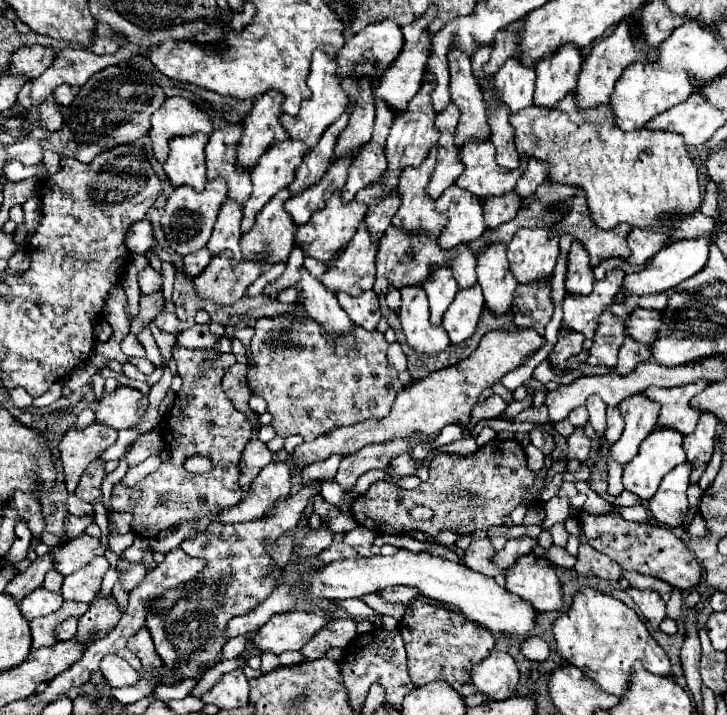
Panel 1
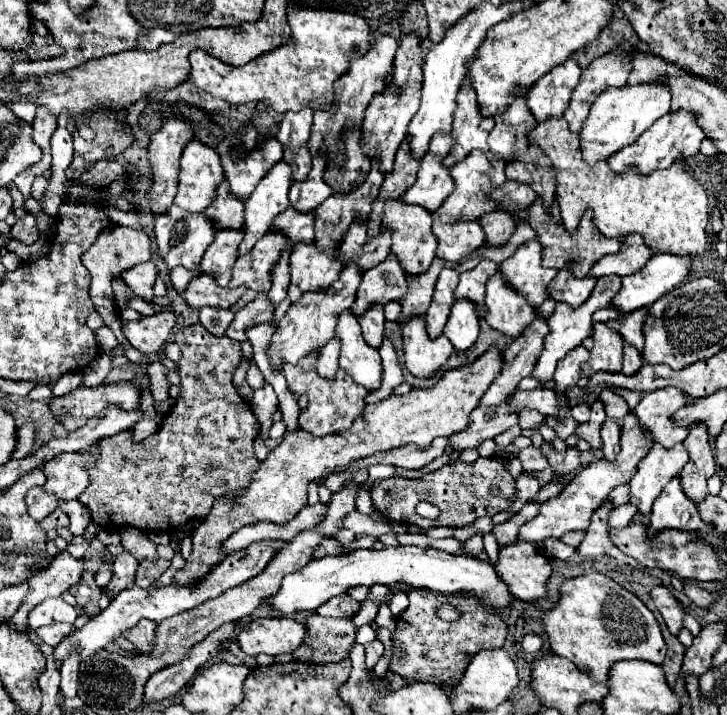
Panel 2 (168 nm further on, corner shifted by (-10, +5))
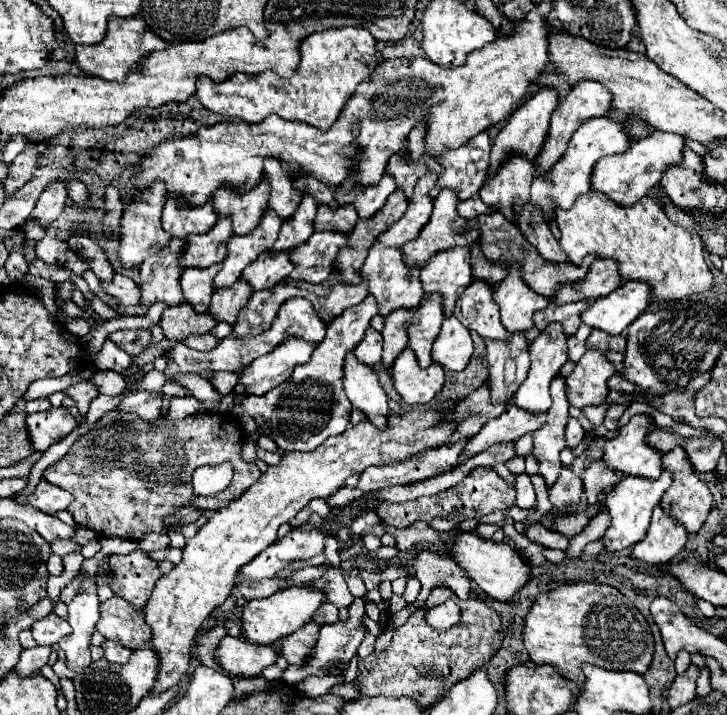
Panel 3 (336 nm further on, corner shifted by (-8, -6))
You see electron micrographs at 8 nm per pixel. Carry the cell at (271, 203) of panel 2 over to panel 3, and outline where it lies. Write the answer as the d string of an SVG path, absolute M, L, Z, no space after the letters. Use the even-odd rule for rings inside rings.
M268 211L262 217L262 223L260 223L258 231L252 231L246 237L232 235L232 239L228 239L228 243L226 243L228 251L226 251L224 261L222 261L222 269L214 277L212 287L214 289L226 289L226 287L234 285L240 279L242 271L250 263L254 263L258 259L258 255L272 249L274 241L278 239L280 225L282 225L282 221L278 219L278 215Z

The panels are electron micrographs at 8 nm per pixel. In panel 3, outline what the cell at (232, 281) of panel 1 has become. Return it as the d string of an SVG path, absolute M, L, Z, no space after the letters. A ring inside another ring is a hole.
M180 303L178 307L168 307L162 313L162 319L160 319L158 325L162 327L162 333L164 333L166 339L184 341L190 335L208 333L216 325L216 321L210 319L208 313L194 315L194 311L190 311L190 307Z

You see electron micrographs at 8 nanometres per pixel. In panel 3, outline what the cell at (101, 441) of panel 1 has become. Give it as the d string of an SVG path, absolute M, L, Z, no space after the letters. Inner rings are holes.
M44 479L38 483L34 493L30 495L18 495L14 497L16 503L20 505L32 505L40 509L42 513L54 515L56 511L66 509L72 503L72 495L68 491L62 491L60 487L54 487L52 483L44 483Z

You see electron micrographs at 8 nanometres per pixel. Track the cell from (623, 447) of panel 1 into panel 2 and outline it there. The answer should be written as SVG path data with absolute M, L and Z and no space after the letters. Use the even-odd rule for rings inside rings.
M630 412L624 420L622 420L622 450L618 454L616 460L606 460L606 458L600 458L600 460L594 460L590 462L588 466L584 466L570 482L568 486L552 500L544 502L538 516L530 522L526 522L520 532L518 532L518 540L524 542L544 542L546 538L554 536L554 538L560 538L562 534L570 532L570 530L580 530L580 532L586 532L590 524L590 518L594 514L594 510L608 498L608 494L620 486L620 484L628 484L628 480L632 478L632 472L636 472L636 466L638 462L644 458L644 454L652 448L654 440L652 436L648 434L648 430L644 430L644 426L640 426L640 420L634 412Z

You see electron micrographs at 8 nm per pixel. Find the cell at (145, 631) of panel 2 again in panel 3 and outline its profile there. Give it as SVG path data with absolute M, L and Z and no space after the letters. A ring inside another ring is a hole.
M118 597L100 603L100 619L96 629L106 639L124 643L130 649L138 649L150 641L150 627L146 627L142 609L130 607L130 603Z

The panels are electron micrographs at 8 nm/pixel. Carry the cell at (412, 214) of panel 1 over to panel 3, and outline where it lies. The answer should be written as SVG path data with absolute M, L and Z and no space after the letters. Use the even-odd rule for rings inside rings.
M374 243L366 263L360 269L360 275L368 283L368 293L378 301L378 315L388 317L396 309L416 309L420 303L420 297L424 295L422 283L418 279L420 271L410 271L402 263L402 251L396 247L382 247L380 243Z

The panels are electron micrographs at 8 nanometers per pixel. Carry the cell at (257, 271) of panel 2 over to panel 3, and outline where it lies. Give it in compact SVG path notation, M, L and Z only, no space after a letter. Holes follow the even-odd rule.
M234 283L234 287L228 287L226 291L214 291L208 307L208 315L216 321L226 321L230 325L236 323L236 315L242 307L246 307L248 297L252 295L248 283Z

